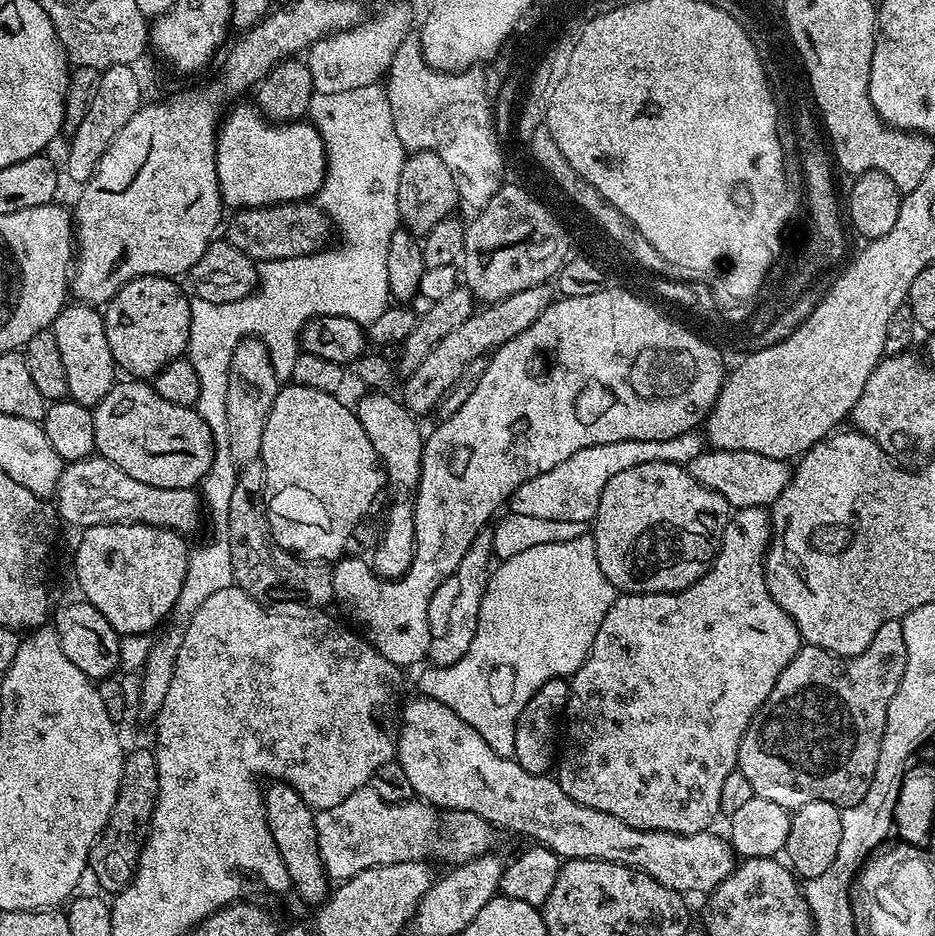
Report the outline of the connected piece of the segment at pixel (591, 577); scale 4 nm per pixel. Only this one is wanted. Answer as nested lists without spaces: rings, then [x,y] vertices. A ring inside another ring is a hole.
[[[589,534],[584,537],[571,539],[570,542],[551,542],[545,545],[533,546],[530,548],[530,550],[525,550],[523,552],[520,552],[517,556],[512,556],[512,558],[510,559],[501,561],[491,571],[491,574],[489,575],[489,579],[488,579],[487,588],[483,592],[482,606],[479,607],[478,629],[475,630],[474,640],[470,642],[470,648],[469,650],[466,650],[466,654],[464,654],[462,658],[458,660],[458,662],[454,663],[453,666],[442,667],[442,668],[437,668],[435,666],[428,667],[429,669],[421,674],[420,680],[418,682],[419,688],[417,689],[419,690],[419,693],[421,695],[428,696],[432,700],[436,700],[441,704],[446,705],[448,709],[454,710],[454,712],[458,714],[458,716],[462,718],[463,721],[465,721],[468,725],[472,726],[474,730],[477,730],[478,734],[482,735],[482,738],[486,740],[486,744],[490,746],[490,748],[494,750],[496,754],[498,754],[500,757],[506,757],[508,759],[511,759],[515,755],[514,734],[516,733],[517,720],[522,714],[522,710],[526,706],[526,702],[530,702],[530,698],[538,690],[538,686],[542,686],[547,682],[547,680],[559,680],[561,678],[571,678],[576,675],[576,672],[579,670],[579,668],[582,665],[584,665],[584,663],[586,662],[586,658],[588,657],[588,652],[594,646],[594,638],[598,634],[598,626],[602,626],[602,618],[606,618],[606,610],[610,610],[610,606],[615,602],[617,595],[618,595],[618,590],[616,589],[616,587],[613,586],[613,584],[610,581],[608,581],[608,579],[606,578],[606,574],[602,574],[602,566],[598,566],[598,550],[596,549],[595,535]]]

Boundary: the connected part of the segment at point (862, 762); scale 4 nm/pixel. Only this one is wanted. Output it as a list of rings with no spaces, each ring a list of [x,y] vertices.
[[[898,620],[882,622],[878,634],[874,634],[874,642],[870,642],[870,646],[866,646],[866,650],[862,650],[862,654],[857,656],[836,656],[813,644],[801,646],[798,654],[786,666],[786,670],[778,674],[778,682],[774,682],[774,690],[770,690],[766,702],[758,709],[754,719],[749,722],[736,755],[738,771],[746,774],[750,786],[754,786],[754,796],[767,798],[770,802],[778,802],[778,806],[789,810],[806,806],[806,802],[830,802],[841,810],[862,802],[866,798],[866,790],[870,790],[870,782],[874,782],[874,770],[878,766],[878,750],[882,750],[882,734],[886,730],[886,710],[890,706],[890,698],[894,698],[902,682],[905,670],[906,634],[903,623]]]

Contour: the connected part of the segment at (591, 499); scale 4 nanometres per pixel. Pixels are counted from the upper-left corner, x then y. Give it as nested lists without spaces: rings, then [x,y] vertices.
[[[696,430],[665,440],[627,440],[606,442],[602,446],[586,446],[586,450],[570,454],[566,462],[558,462],[554,470],[546,470],[546,474],[538,474],[538,478],[522,482],[518,490],[514,490],[510,511],[533,518],[592,522],[596,518],[602,490],[606,482],[614,478],[614,474],[622,474],[622,470],[630,470],[630,466],[642,466],[642,462],[670,462],[687,466],[699,452],[705,451],[705,448],[705,437]]]

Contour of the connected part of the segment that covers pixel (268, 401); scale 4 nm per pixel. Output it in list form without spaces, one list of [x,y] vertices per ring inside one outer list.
[[[255,338],[241,340],[230,358],[228,389],[226,390],[226,434],[230,442],[230,454],[237,466],[260,459],[262,430],[266,430],[266,418],[274,398],[280,393],[282,384],[274,374],[268,347]]]

